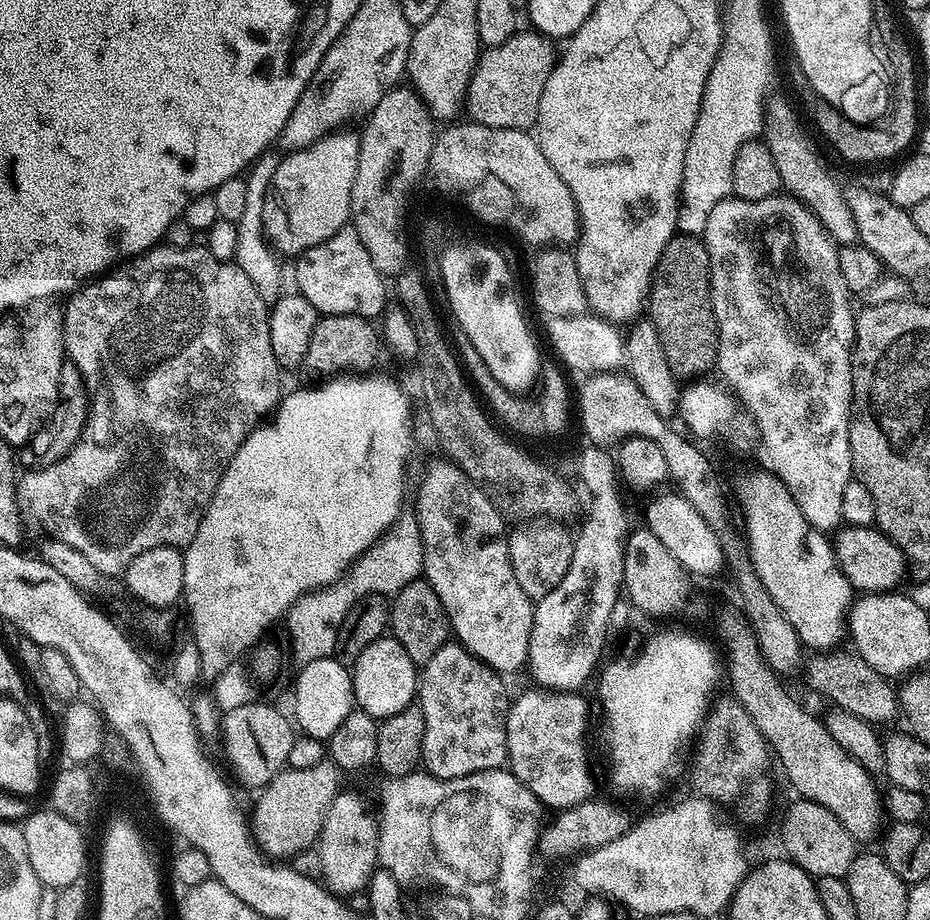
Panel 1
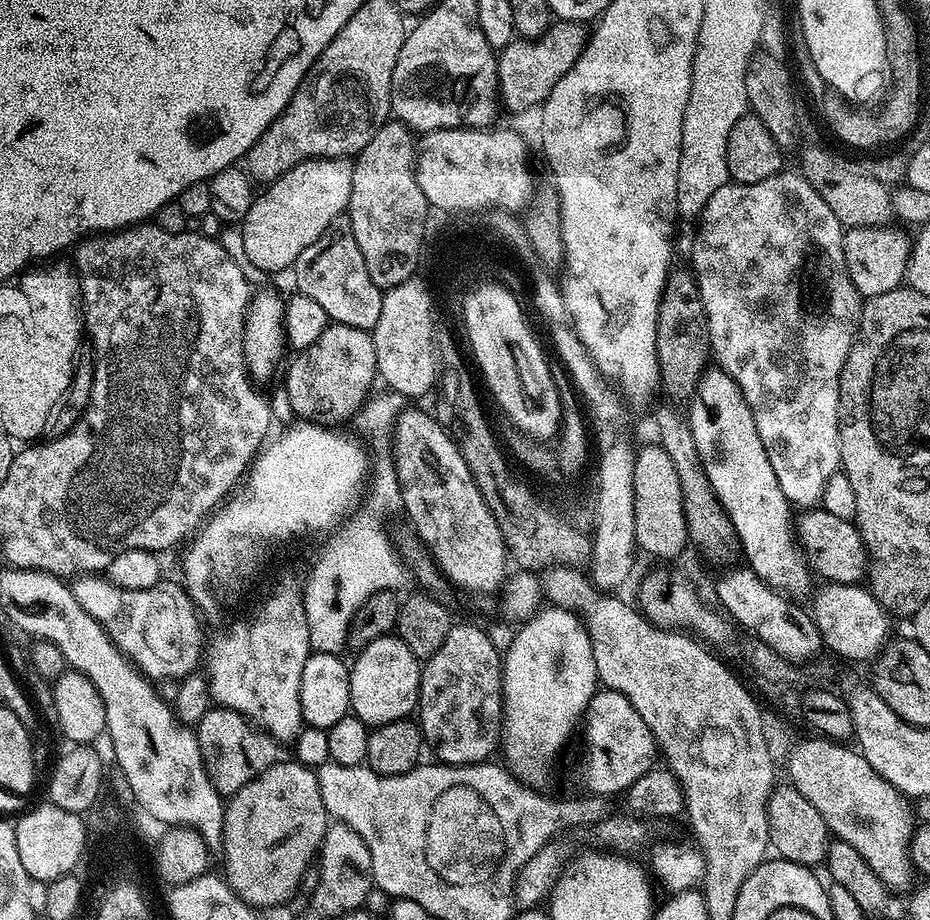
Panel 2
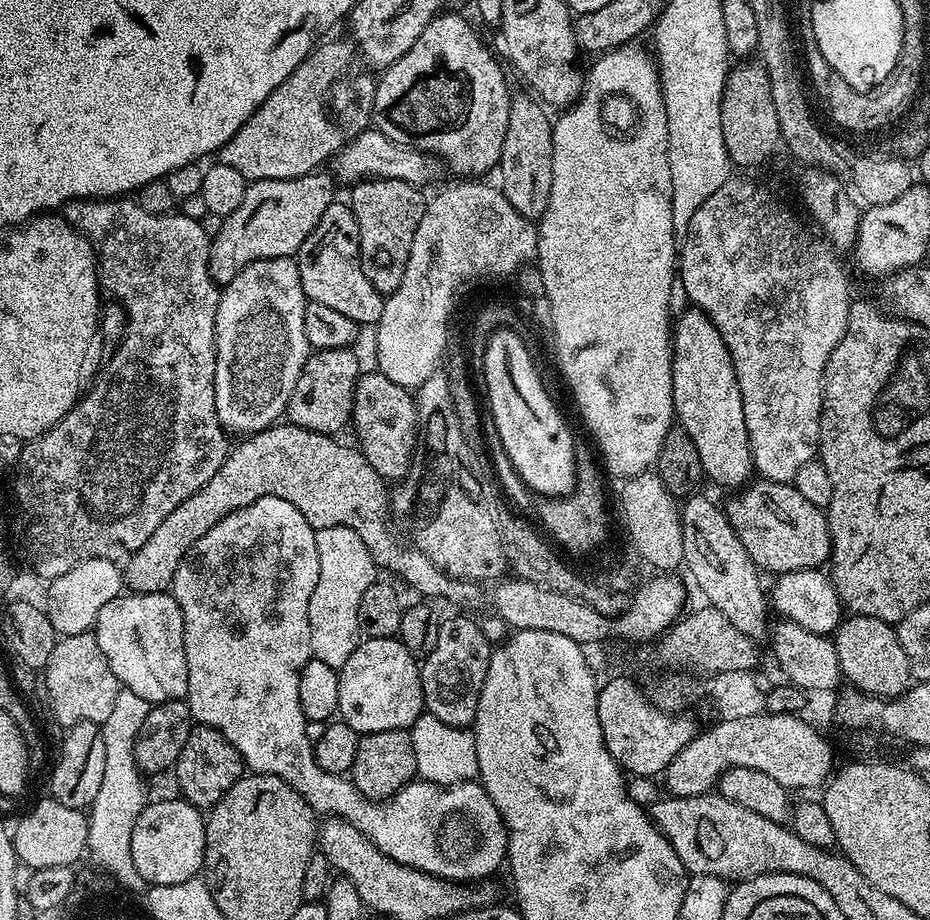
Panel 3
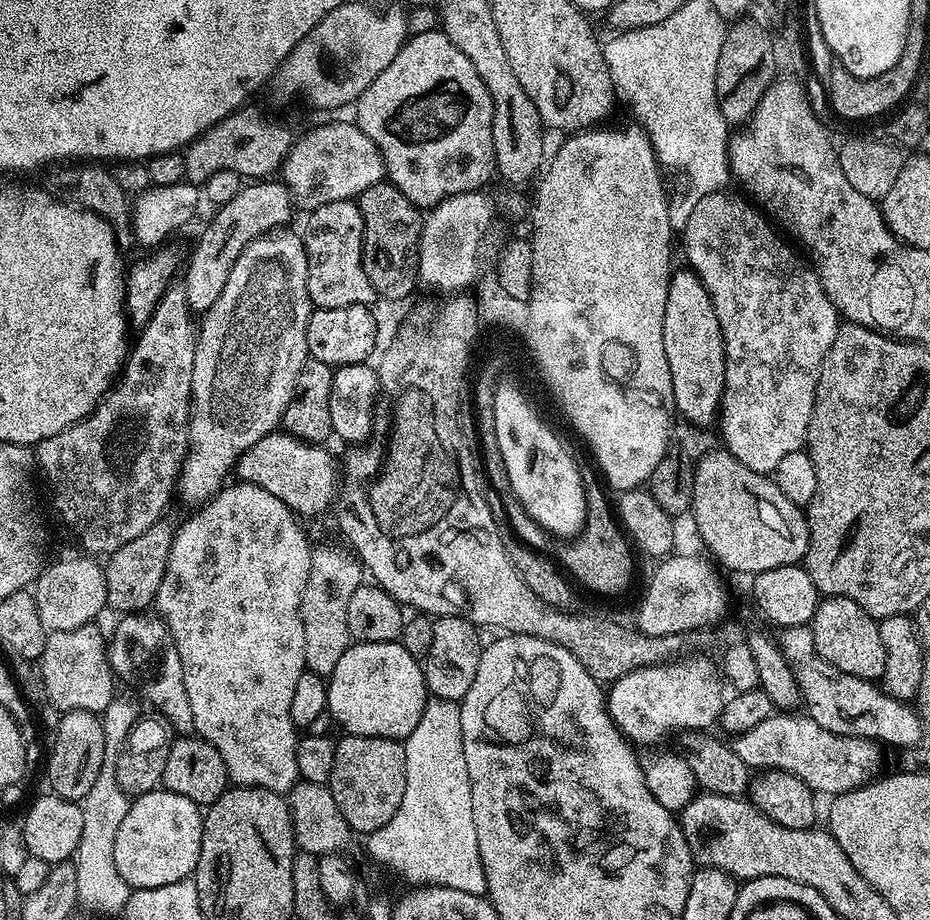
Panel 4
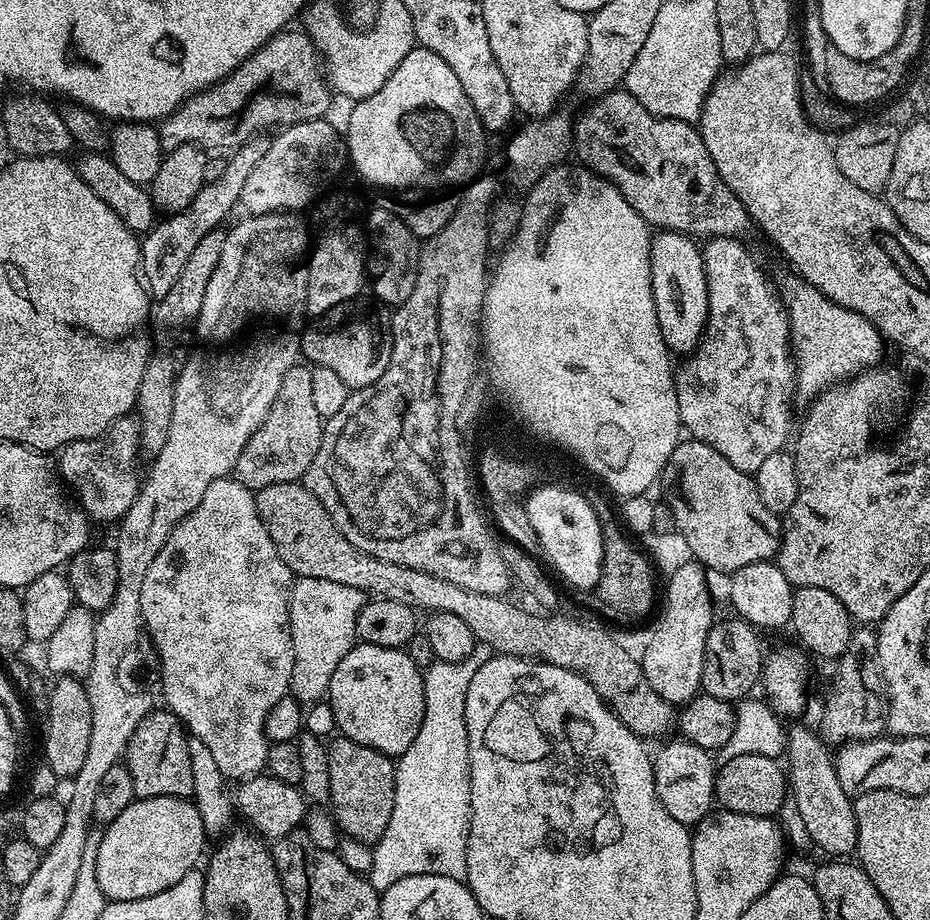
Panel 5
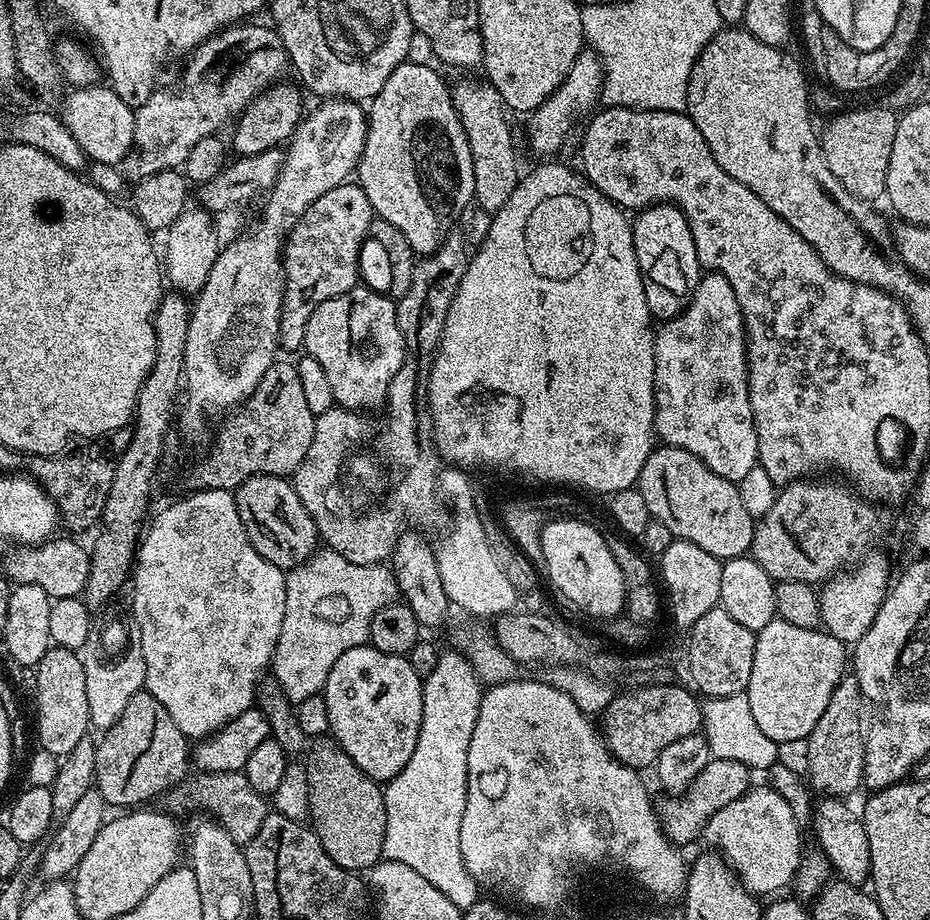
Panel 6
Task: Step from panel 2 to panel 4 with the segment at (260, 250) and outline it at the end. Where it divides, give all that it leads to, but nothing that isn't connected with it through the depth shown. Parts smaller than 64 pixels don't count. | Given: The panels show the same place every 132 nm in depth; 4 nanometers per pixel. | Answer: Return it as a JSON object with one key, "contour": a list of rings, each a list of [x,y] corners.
{"contour":[[[248,182],[241,187],[230,202],[219,205],[212,216],[212,221],[204,228],[204,233],[196,240],[192,248],[192,257],[188,260],[188,269],[184,272],[184,300],[188,308],[197,314],[203,314],[218,302],[218,294],[222,294],[222,286],[238,254],[251,240],[269,230],[275,230],[289,223],[294,206],[290,197],[279,183]]]}

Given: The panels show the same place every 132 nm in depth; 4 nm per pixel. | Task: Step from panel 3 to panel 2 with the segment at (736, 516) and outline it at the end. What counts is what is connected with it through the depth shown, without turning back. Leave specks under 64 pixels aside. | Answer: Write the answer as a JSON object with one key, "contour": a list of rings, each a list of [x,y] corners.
{"contour":[[[822,506],[801,511],[798,518],[798,547],[811,571],[830,584],[860,584],[865,579],[867,552],[855,523],[830,514]]]}

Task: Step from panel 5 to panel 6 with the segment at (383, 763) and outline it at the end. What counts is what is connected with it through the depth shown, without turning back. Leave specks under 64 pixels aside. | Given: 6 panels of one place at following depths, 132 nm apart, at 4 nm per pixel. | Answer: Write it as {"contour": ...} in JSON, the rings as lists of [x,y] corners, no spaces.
{"contour":[[[331,735],[315,737],[307,749],[306,767],[308,770],[308,782],[310,784],[310,827],[317,838],[322,842],[326,854],[338,862],[347,872],[357,874],[367,873],[375,864],[380,863],[384,855],[384,843],[386,842],[386,802],[381,781],[370,778],[357,766],[342,750],[342,746]]]}

